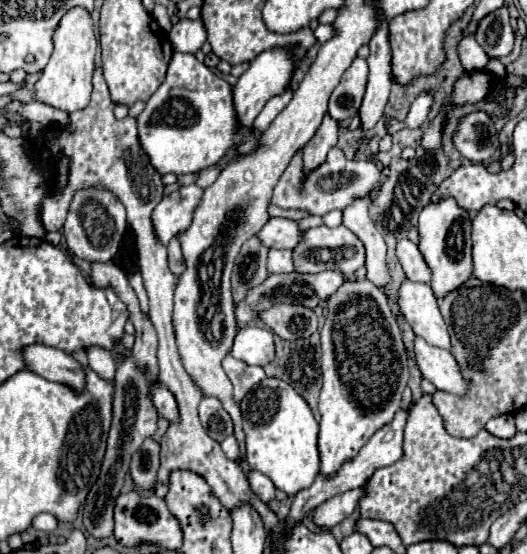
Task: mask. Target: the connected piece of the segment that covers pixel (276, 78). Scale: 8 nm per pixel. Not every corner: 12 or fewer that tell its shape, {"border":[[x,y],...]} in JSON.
{"border":[[290,49],[264,51],[232,89],[240,127],[292,79]]}

